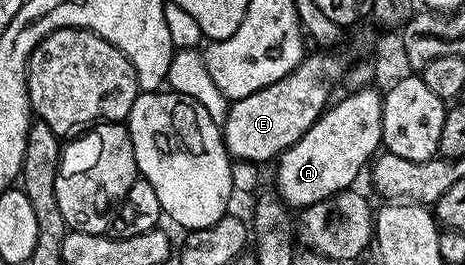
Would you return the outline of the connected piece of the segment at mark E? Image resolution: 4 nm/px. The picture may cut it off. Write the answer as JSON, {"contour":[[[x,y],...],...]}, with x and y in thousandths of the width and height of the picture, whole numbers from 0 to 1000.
{"contour":[[[716,192],[677,196],[649,215],[645,238],[609,298],[529,370],[503,377],[490,400],[484,460],[475,472],[475,513],[484,525],[484,562],[495,596],[512,611],[585,611],[637,532],[652,525],[652,509],[660,509],[669,475],[688,449],[718,362],[716,332],[735,317],[746,245]]]}

